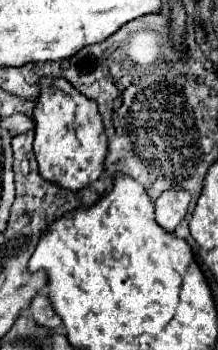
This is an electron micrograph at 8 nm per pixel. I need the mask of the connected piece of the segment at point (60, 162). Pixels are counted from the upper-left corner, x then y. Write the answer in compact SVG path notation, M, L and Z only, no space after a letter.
M44 77L44 81L40 81L40 95L34 107L34 123L34 153L40 175L46 181L78 191L100 177L108 143L98 105L94 101L84 97L64 79Z

